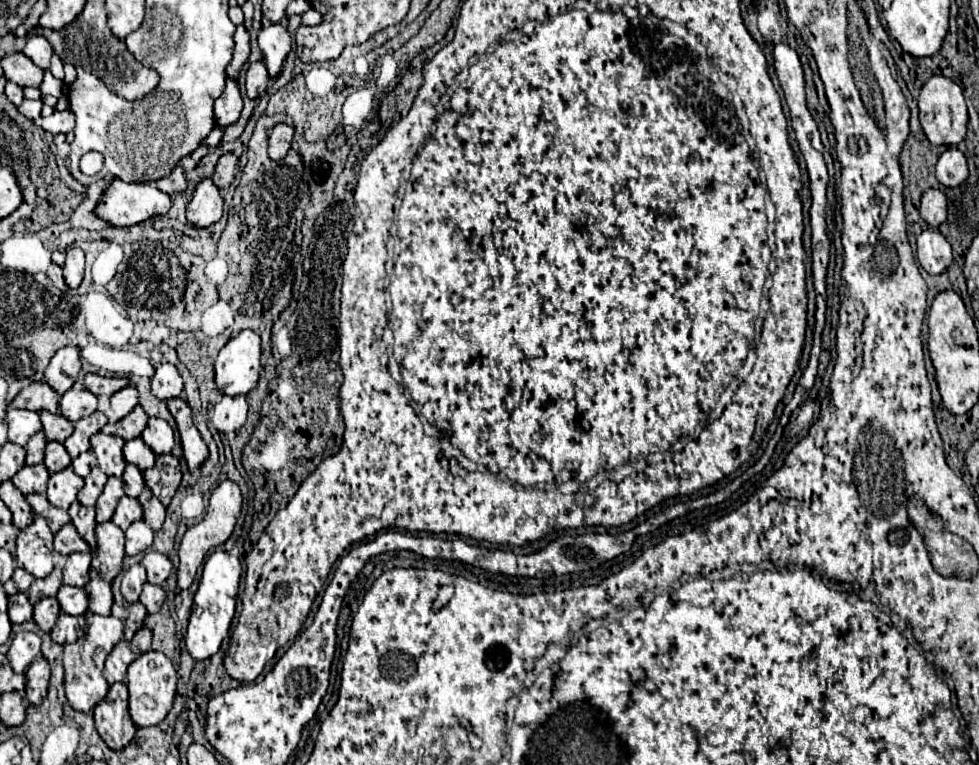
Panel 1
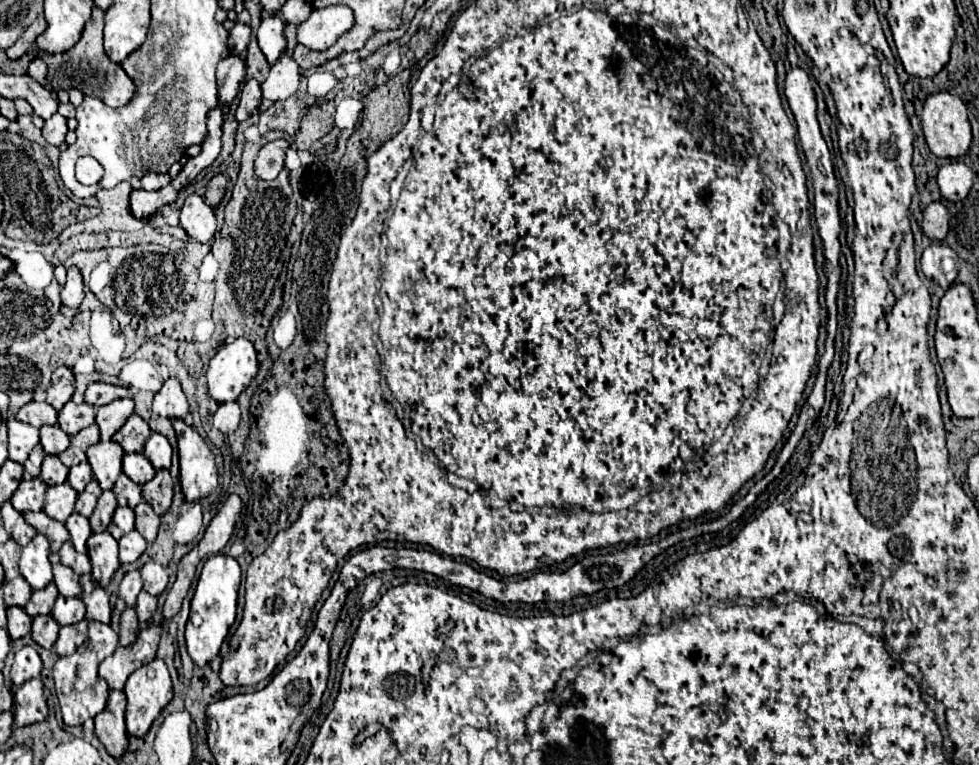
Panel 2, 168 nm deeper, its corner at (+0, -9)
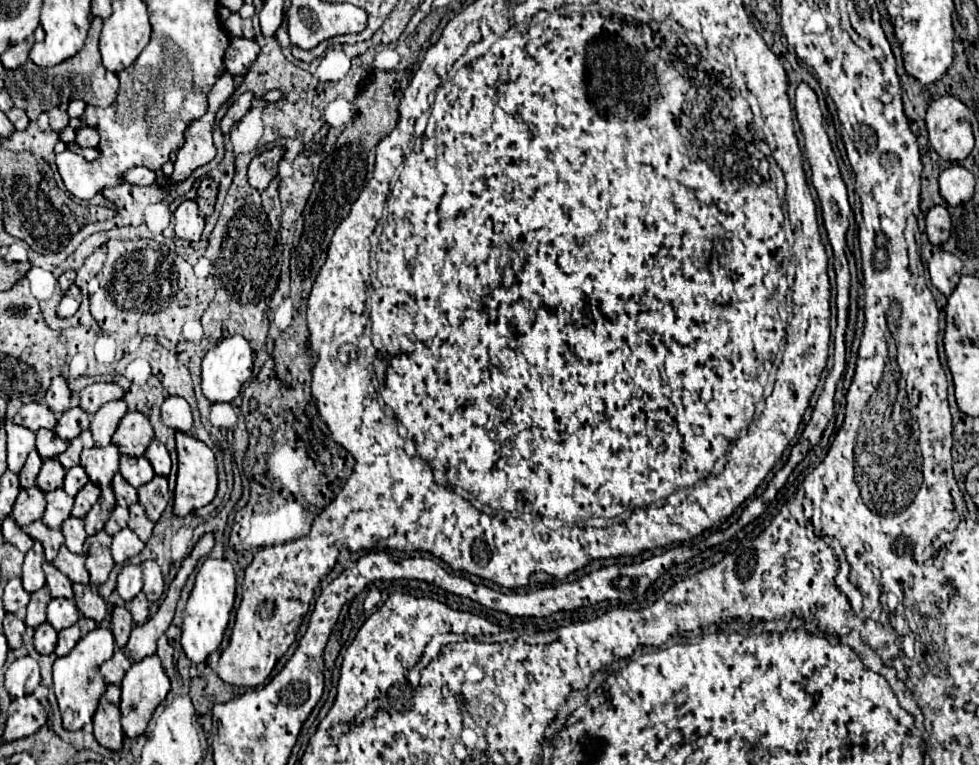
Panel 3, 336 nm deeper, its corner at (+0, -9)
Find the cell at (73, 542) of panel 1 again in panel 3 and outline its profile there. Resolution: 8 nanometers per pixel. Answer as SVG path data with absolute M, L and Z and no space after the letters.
M64 545L58 551L58 557L54 559L54 565L72 581L72 583L90 583L90 575L84 567L84 555L74 555L70 553Z

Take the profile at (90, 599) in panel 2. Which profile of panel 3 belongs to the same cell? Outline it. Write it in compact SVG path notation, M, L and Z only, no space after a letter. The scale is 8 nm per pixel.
M74 583L72 589L74 589L74 603L76 603L78 611L84 617L90 617L96 623L100 623L106 617L106 601L98 593L92 593L90 585Z

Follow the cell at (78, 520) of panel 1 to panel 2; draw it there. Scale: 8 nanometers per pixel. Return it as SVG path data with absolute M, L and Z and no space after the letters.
M72 513L72 515L66 519L64 525L66 525L68 531L70 531L70 541L72 541L74 549L76 549L78 553L86 553L86 551L88 551L86 541L88 541L88 537L92 535L90 521L88 521L84 515L80 515L80 513Z

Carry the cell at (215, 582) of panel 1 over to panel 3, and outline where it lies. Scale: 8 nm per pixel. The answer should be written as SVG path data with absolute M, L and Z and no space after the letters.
M206 559L202 563L194 581L194 589L186 603L182 625L182 649L192 663L204 663L208 655L220 647L234 605L234 589L236 589L236 575L230 561Z

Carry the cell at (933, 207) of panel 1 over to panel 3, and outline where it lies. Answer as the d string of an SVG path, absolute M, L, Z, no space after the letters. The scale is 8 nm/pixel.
M932 207L926 215L926 233L932 245L942 245L948 241L952 231L952 221L950 213L946 207Z

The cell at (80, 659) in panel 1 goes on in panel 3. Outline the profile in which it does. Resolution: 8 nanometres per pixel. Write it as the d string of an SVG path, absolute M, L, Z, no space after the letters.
M98 627L84 635L80 643L66 655L54 661L54 691L62 713L62 723L66 731L78 731L86 723L92 721L92 715L98 707L102 693L106 691L106 683L100 675L100 665L108 661L114 653L114 635L110 629Z

